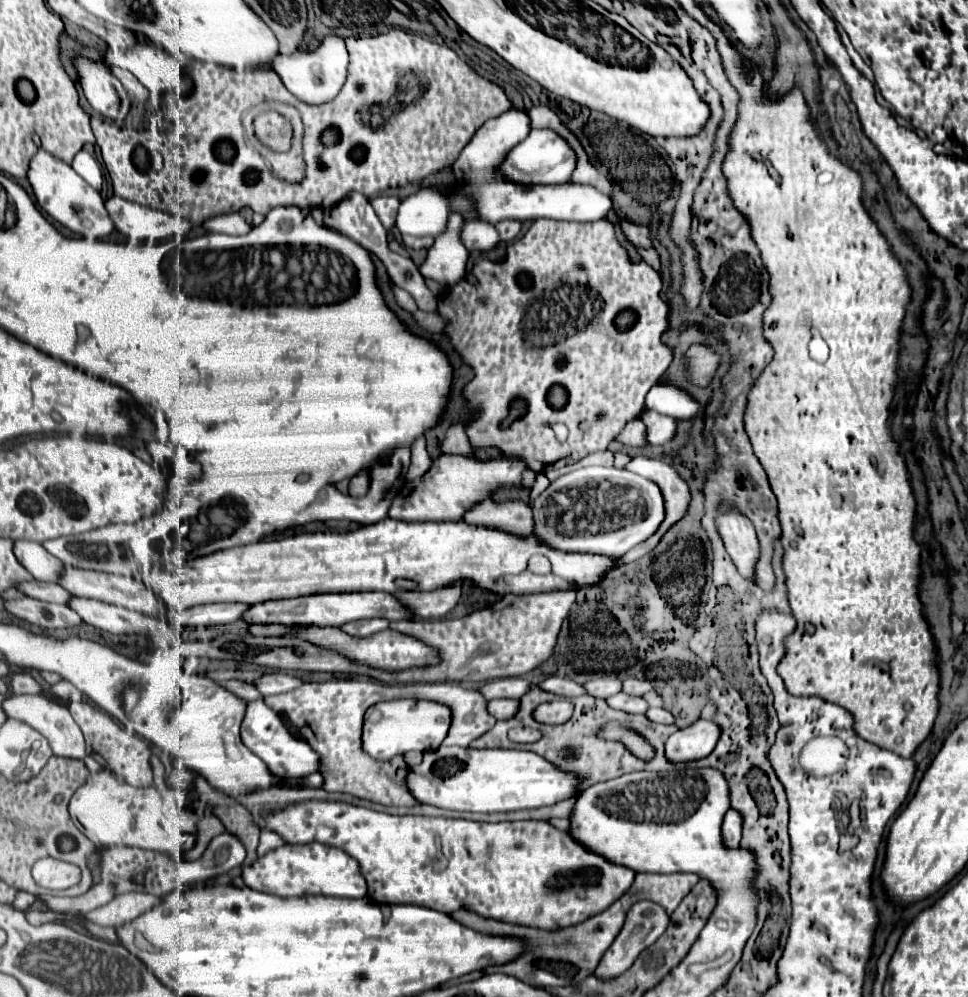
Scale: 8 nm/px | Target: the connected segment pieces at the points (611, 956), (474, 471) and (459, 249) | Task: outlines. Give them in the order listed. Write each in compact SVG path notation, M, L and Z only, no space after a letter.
M653 901L635 903L627 913L627 919L625 919L625 925L623 925L621 933L615 937L611 947L601 957L601 963L595 969L595 977L601 979L601 981L609 981L609 979L615 979L615 977L623 975L633 965L633 961L639 957L639 953L645 951L649 945L653 945L653 941L657 941L663 935L667 925L669 925L669 915L665 913L665 909L661 905L657 905Z
M441 455L413 489L405 489L405 493L393 501L389 517L399 521L459 521L471 505L489 497L499 485L521 485L519 477L525 469L527 467L519 459L503 457L491 463L479 463L463 455Z
M457 213L449 217L447 231L435 239L425 263L419 267L424 278L433 279L450 288L465 275L469 251L459 241L461 225L463 217L459 217Z

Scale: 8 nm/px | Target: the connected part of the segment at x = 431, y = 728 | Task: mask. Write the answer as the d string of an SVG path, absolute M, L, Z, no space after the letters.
M393 699L369 707L364 716L362 747L375 759L391 759L415 749L437 749L451 725L451 709L437 701Z

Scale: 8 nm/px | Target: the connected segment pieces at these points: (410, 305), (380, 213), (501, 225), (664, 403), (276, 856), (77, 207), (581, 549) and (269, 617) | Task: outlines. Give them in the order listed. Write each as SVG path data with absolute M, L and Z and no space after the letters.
M391 283L391 291L395 293L395 301L397 301L397 305L399 305L401 309L405 309L405 311L409 311L409 313L415 313L415 311L417 311L417 309L415 309L415 299L413 299L407 291L399 289L399 287L393 285L393 283Z
M375 197L371 199L371 205L377 213L377 217L381 219L385 229L391 229L395 225L395 217L397 217L397 209L399 209L399 199L397 197Z
M499 221L499 223L495 225L495 229L499 231L501 239L503 239L505 243L509 243L509 241L513 241L513 239L519 235L519 231L521 231L521 221Z
M661 383L653 385L653 389L647 393L645 407L675 419L691 419L699 411L699 403L693 397L689 397L685 391Z
M323 843L307 845L283 845L273 849L253 861L251 865L241 867L241 877L247 887L279 895L279 897L299 897L299 895L331 895L331 897L365 897L367 883L359 871L359 863L347 855L343 849L329 847Z
M39 149L35 153L35 157L31 157L27 179L33 187L33 193L35 193L39 207L49 217L53 217L57 223L61 223L67 229L71 229L83 237L89 237L89 239L101 239L113 231L113 221L103 205L99 191L95 191L85 179L81 179L73 171L73 167L67 165L65 161Z
M585 467L555 479L533 501L533 535L547 547L565 553L617 557L643 543L663 521L659 487L645 477L615 467Z
M321 593L299 599L279 599L255 603L243 613L245 623L285 623L285 625L317 625L317 627L341 627L349 621L369 619L369 617L385 617L389 621L411 619L411 611L403 607L389 593Z

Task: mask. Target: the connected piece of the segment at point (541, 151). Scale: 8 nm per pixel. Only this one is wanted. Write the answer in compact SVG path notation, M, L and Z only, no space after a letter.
M533 129L521 143L517 143L503 163L499 163L499 175L515 185L557 185L569 179L569 175L575 169L575 153L573 149L555 133L545 129Z

